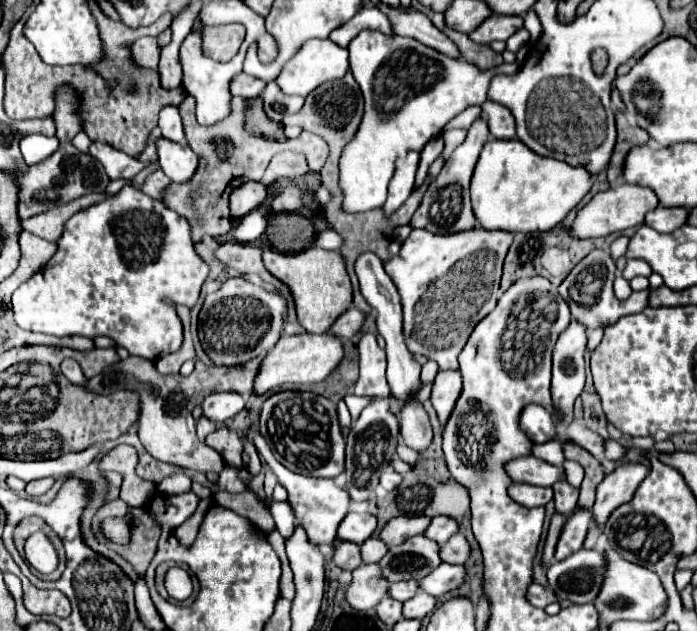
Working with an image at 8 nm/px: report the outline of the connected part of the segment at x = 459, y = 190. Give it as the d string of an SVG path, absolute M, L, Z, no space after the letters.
M484 118L476 120L470 130L466 140L452 152L452 156L448 158L448 162L444 164L442 172L430 182L424 200L420 202L418 210L414 212L410 226L412 228L422 228L428 232L436 232L436 234L456 234L458 230L474 230L476 226L476 218L472 214L472 206L470 206L470 192L468 192L468 184L470 184L470 176L474 170L474 164L480 156L480 150L484 146L484 142L488 142L488 126L484 122Z

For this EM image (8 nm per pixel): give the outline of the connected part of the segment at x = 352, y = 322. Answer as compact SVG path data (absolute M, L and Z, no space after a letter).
M348 308L344 314L340 314L340 320L332 324L332 330L328 330L328 334L336 334L338 338L348 340L362 328L362 322L364 322L364 314L356 308Z

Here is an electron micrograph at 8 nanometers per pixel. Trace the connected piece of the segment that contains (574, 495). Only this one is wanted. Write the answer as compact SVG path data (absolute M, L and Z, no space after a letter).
M568 480L564 482L556 482L554 490L554 502L556 502L556 510L562 514L570 514L576 508L578 502L578 488L574 488Z

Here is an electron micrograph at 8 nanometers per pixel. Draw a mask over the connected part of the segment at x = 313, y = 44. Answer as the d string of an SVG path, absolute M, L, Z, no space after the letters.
M308 40L304 42L304 46L284 64L284 70L280 72L280 76L274 80L276 86L280 86L280 90L284 90L284 94L298 94L298 96L306 96L308 92L312 92L314 88L318 88L320 84L324 84L326 80L334 80L334 78L342 78L348 70L348 50L336 46L330 40Z

